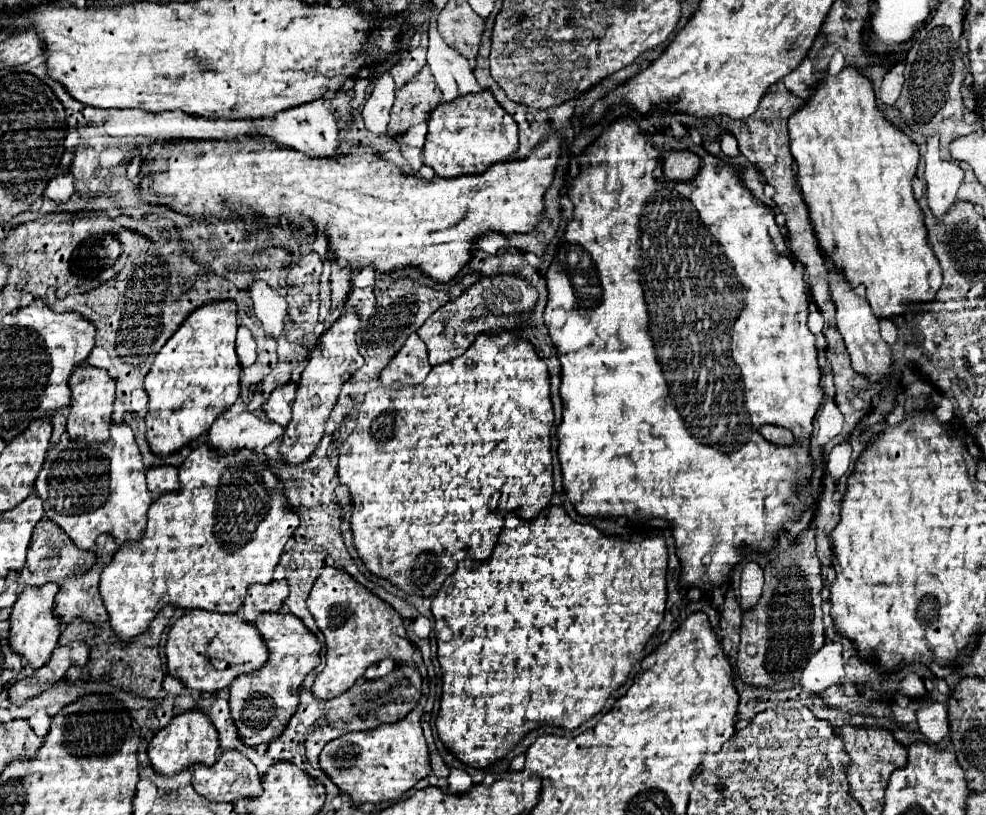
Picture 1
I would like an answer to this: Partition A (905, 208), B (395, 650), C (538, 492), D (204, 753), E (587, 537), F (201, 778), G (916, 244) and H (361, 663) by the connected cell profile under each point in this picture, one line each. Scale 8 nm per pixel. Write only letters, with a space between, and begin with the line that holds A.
A G
B H
C
D
E
F

